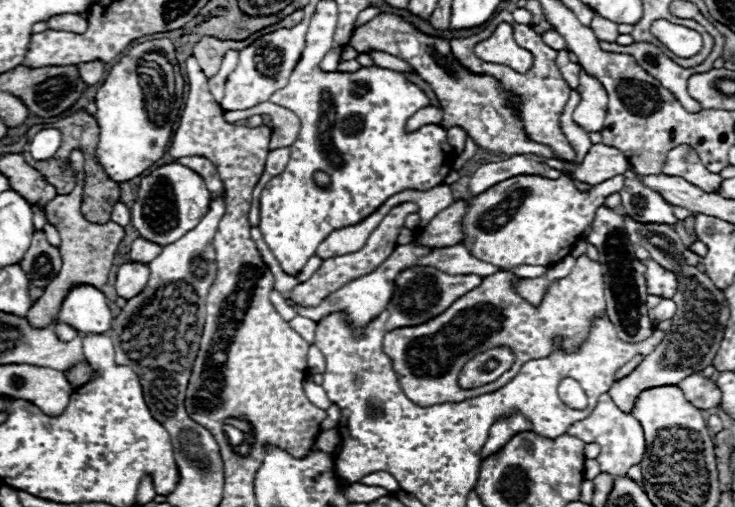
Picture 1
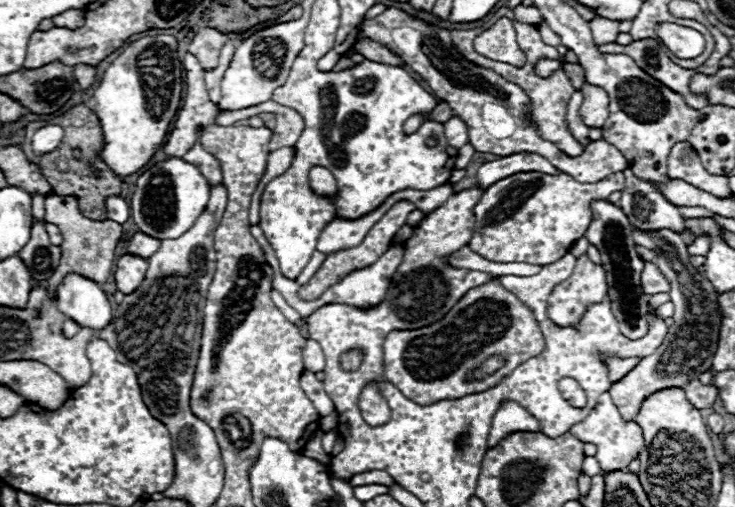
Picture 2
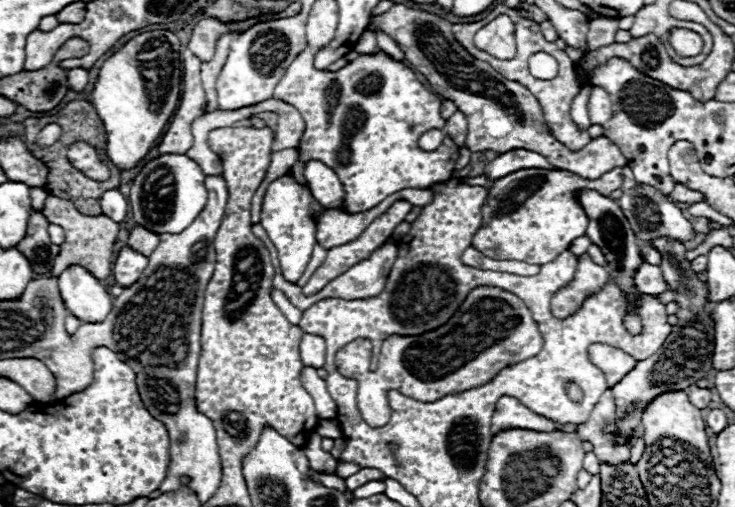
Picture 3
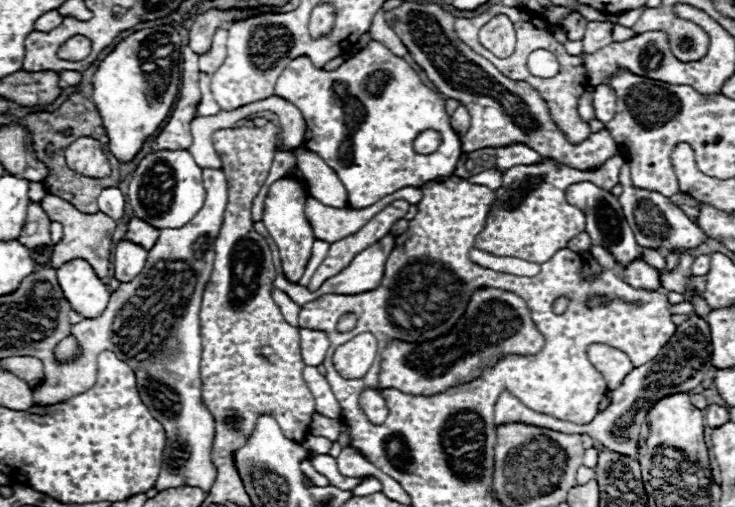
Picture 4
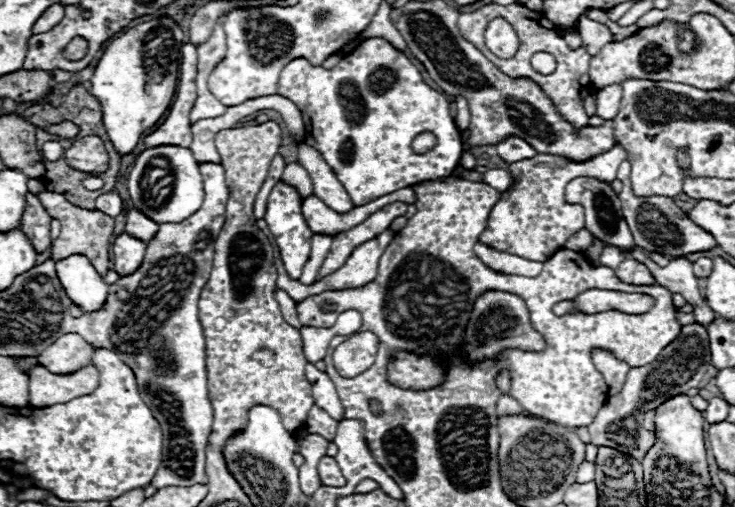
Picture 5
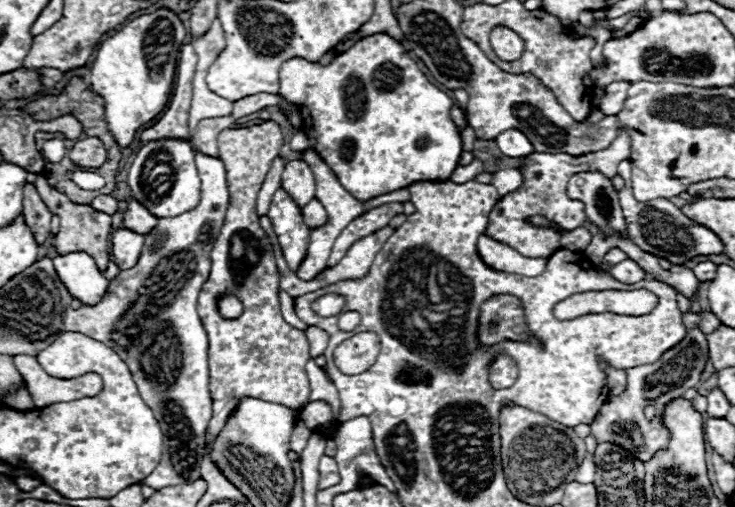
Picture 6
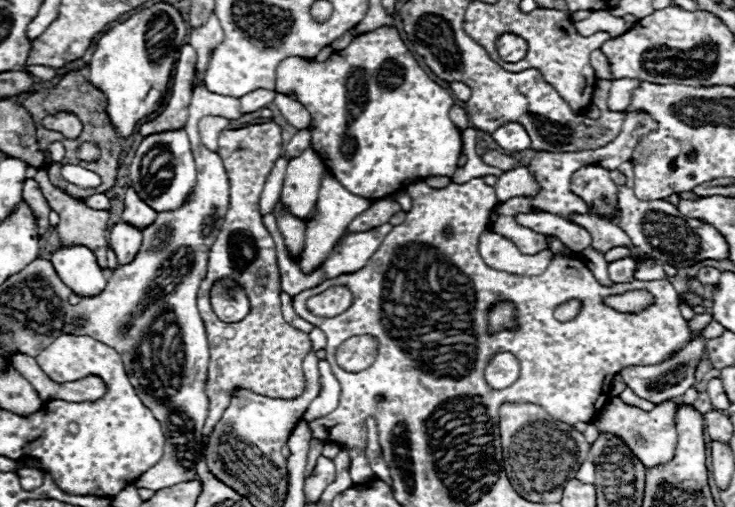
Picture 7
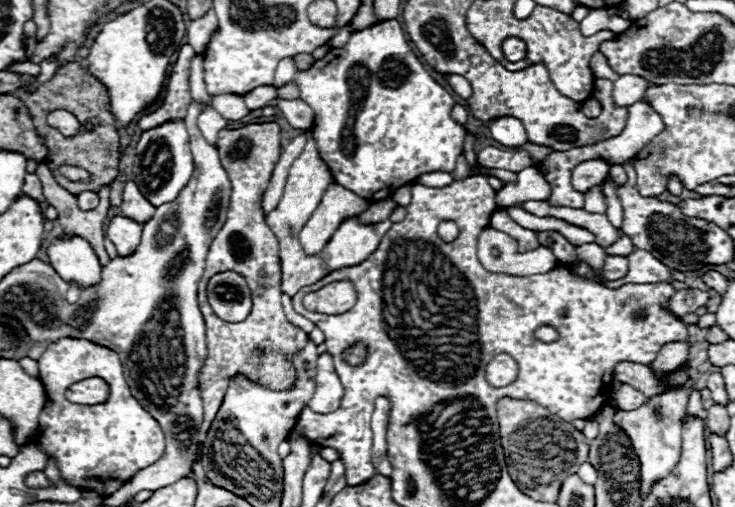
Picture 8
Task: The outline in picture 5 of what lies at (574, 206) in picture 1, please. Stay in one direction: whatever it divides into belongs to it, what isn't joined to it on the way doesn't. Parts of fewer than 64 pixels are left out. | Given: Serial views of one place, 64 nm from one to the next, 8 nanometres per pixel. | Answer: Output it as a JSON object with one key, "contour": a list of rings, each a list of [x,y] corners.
{"contour":[[[616,144],[616,148],[612,148],[610,152],[582,164],[550,154],[538,154],[534,156],[534,160],[522,160],[518,164],[512,164],[508,172],[512,174],[514,184],[500,194],[500,200],[490,210],[488,226],[478,240],[500,252],[510,252],[528,260],[546,262],[554,252],[564,248],[564,242],[572,234],[576,234],[585,226],[584,209],[579,204],[568,204],[564,200],[564,186],[580,176],[598,178],[600,182],[612,184],[616,180],[618,166],[624,160],[626,150]]]}

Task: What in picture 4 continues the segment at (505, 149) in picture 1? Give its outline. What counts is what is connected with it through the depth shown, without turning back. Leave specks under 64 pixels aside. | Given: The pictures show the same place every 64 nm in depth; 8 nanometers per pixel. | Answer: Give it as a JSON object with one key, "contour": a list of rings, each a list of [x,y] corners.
{"contour":[[[404,2],[398,8],[386,12],[386,22],[398,34],[402,44],[408,48],[412,60],[426,72],[426,76],[438,88],[438,92],[452,98],[452,100],[458,100],[468,110],[468,114],[470,114],[470,130],[462,138],[464,152],[474,152],[474,150],[480,150],[480,148],[502,148],[506,144],[526,144],[528,148],[536,150],[540,156],[550,158],[550,160],[554,160],[558,164],[576,168],[576,170],[596,170],[608,158],[612,158],[618,152],[618,144],[614,144],[612,136],[606,130],[600,130],[598,134],[590,134],[588,140],[578,144],[578,146],[570,144],[566,140],[566,136],[558,130],[558,126],[550,120],[546,102],[538,96],[538,92],[534,92],[530,88],[530,84],[526,84],[526,82],[516,82],[516,80],[506,78],[486,58],[482,58],[474,50],[470,50],[454,32],[454,16],[444,12],[438,4],[420,6],[420,4]]]}

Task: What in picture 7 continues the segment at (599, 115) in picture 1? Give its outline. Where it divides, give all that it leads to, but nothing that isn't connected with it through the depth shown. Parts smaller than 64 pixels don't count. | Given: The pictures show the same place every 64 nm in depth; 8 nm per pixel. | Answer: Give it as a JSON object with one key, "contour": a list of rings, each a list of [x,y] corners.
{"contour":[[[622,78],[622,80],[612,80],[610,94],[608,94],[608,108],[612,112],[622,112],[630,106],[632,100],[632,90],[638,86],[638,80]]]}

